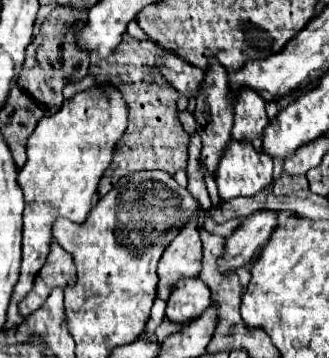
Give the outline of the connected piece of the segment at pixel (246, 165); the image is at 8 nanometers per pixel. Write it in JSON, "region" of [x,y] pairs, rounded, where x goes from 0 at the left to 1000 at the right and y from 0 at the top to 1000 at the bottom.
{"region":[[[702,391],[684,419],[666,475],[660,520],[672,559],[702,559],[726,547],[775,547],[830,503],[830,469],[818,464],[818,436],[769,419],[757,397]]]}

